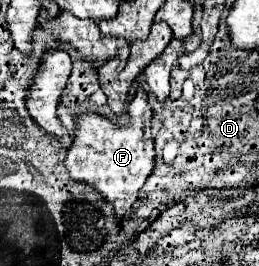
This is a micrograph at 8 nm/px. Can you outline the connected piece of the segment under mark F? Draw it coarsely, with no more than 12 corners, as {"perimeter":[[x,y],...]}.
{"perimeter":[[147,93],[129,123],[85,111],[65,167],[123,217],[153,171]]}

